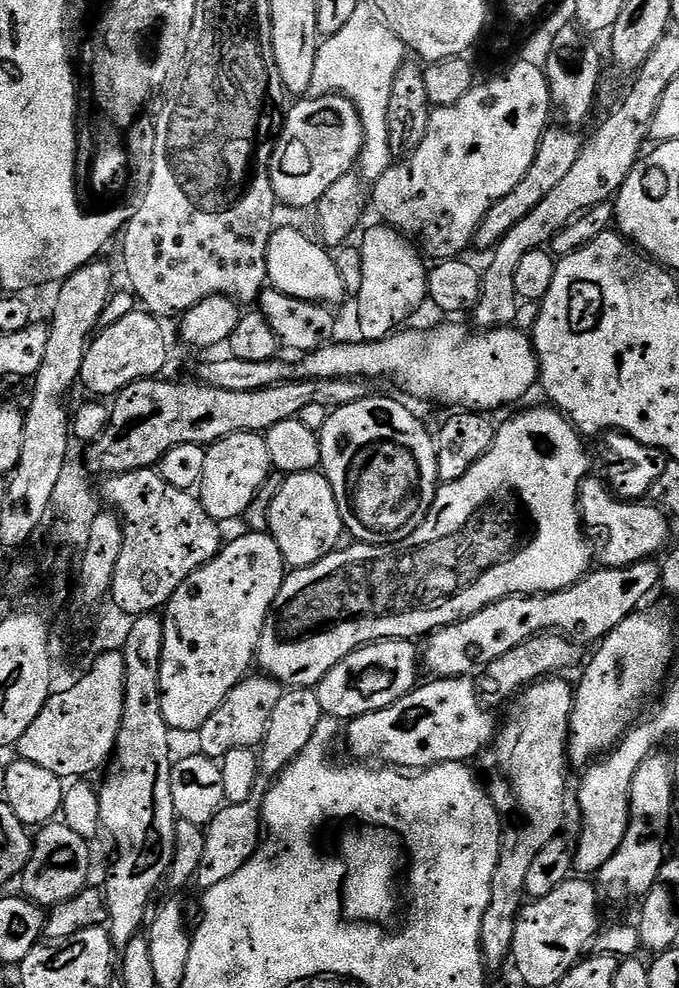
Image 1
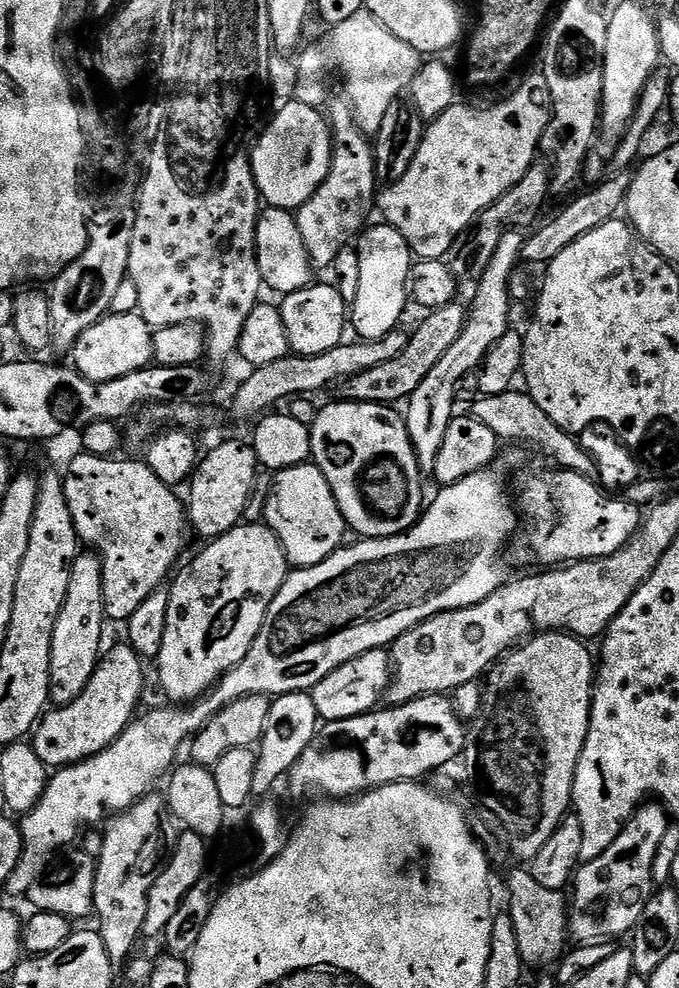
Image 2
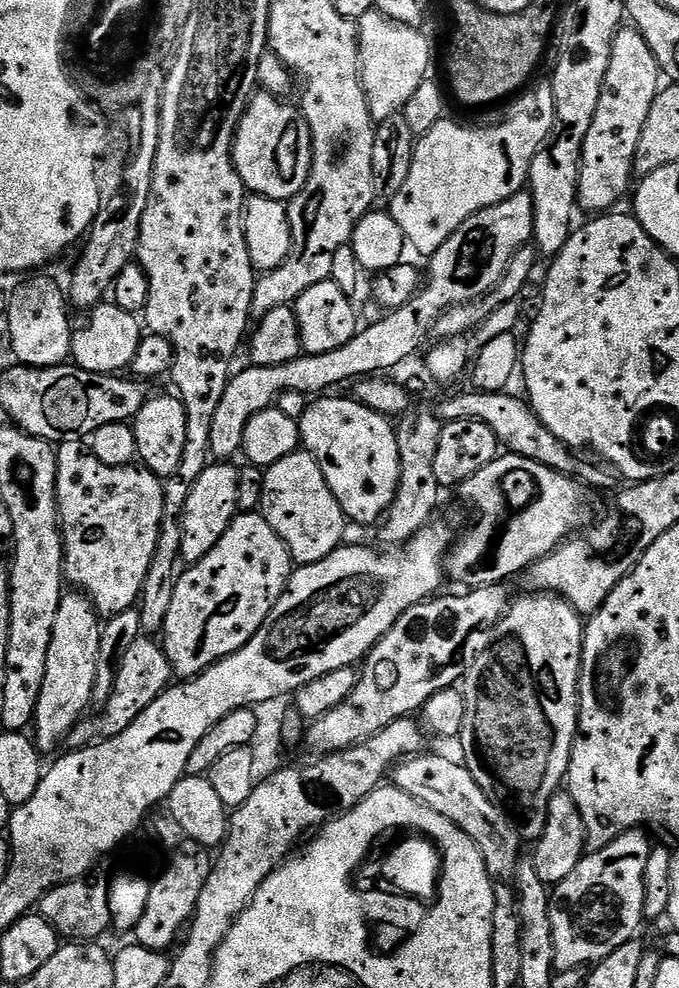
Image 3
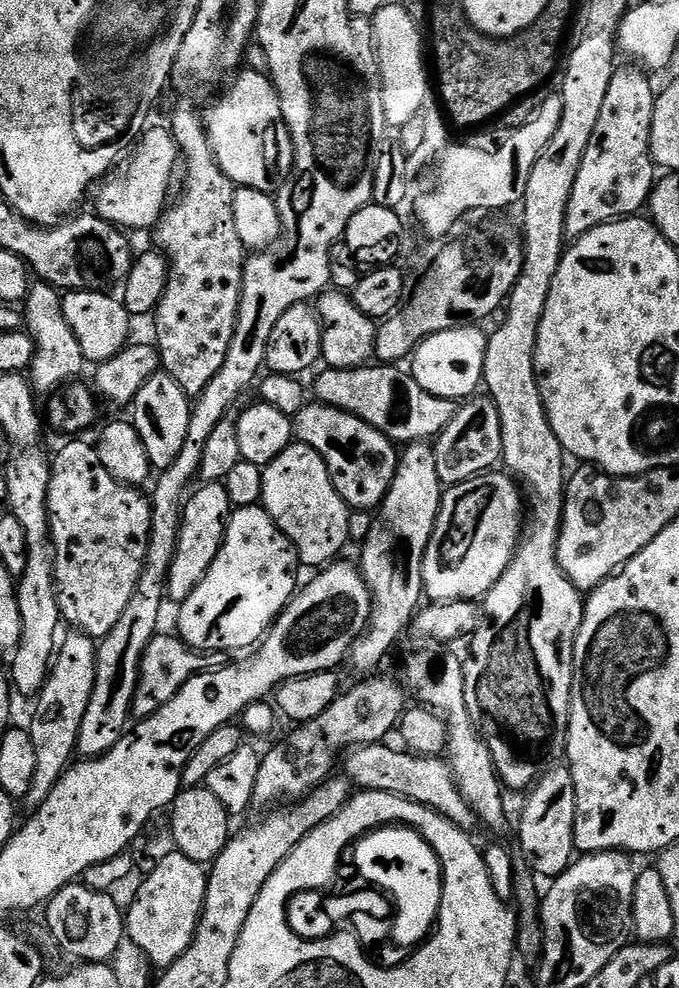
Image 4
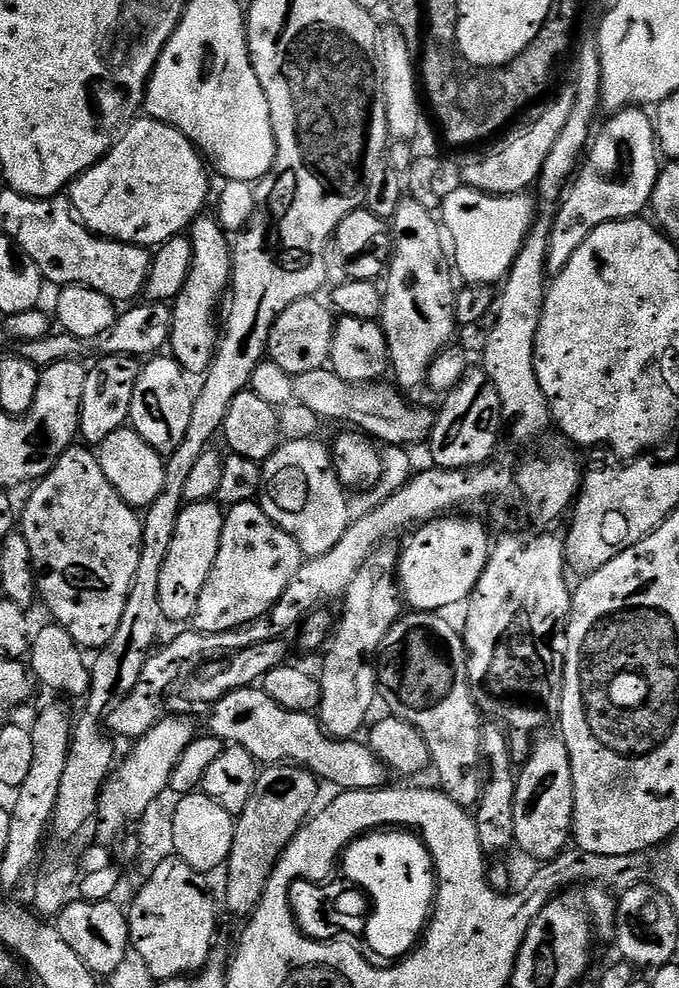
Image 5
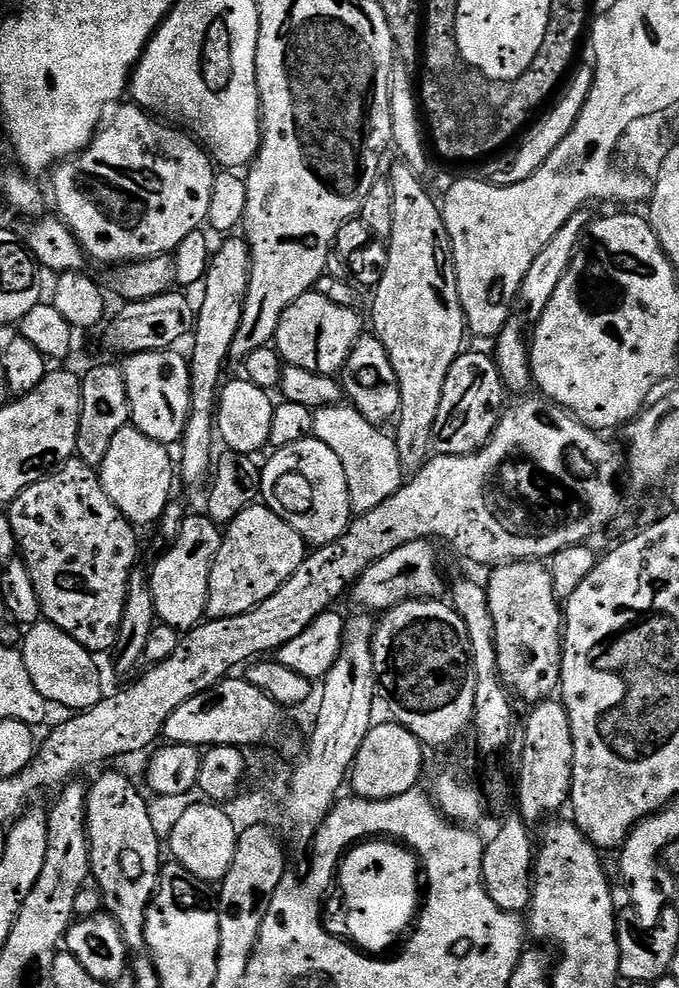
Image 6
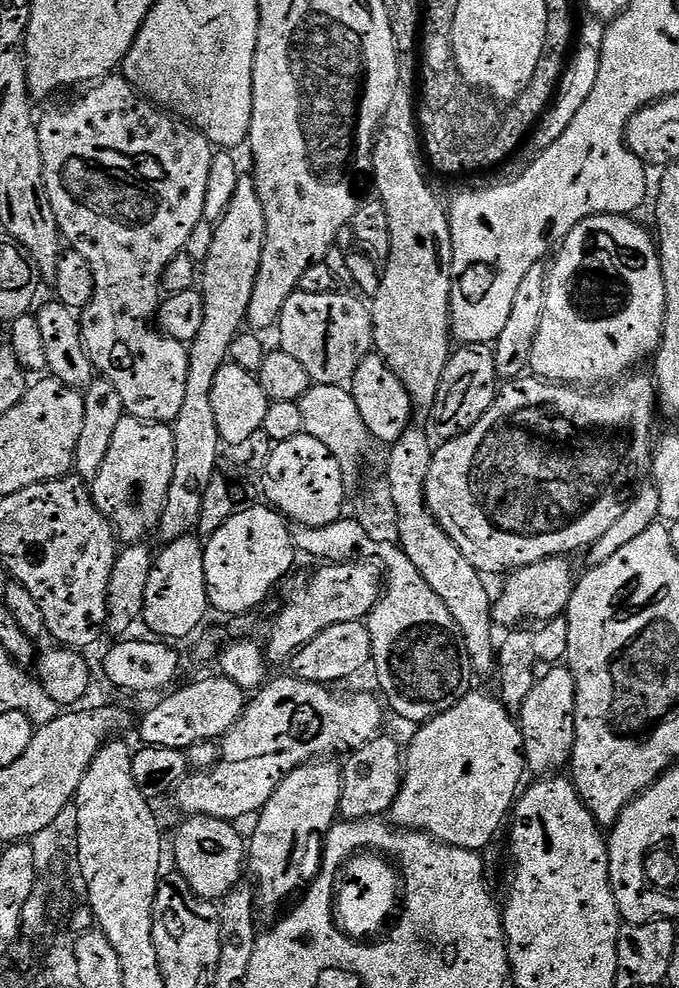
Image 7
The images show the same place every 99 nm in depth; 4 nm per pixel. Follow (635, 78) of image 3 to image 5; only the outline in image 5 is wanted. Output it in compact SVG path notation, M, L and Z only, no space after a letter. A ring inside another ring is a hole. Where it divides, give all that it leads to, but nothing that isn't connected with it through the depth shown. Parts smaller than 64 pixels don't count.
M633 106L623 108L621 112L611 113L604 124L604 129L595 133L590 147L586 152L586 159L579 169L578 175L571 181L566 195L563 197L560 209L557 210L556 216L552 220L552 238L548 247L548 274L549 277L555 278L570 262L574 250L590 238L598 226L609 224L615 220L634 220L641 215L640 212L649 207L654 194L654 186L660 177L662 167L662 153L658 147L656 126L651 115L643 107Z

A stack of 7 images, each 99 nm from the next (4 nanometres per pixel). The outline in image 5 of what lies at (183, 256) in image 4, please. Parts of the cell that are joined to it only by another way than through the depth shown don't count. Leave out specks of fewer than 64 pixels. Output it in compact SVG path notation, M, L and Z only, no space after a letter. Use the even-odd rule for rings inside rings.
M201 214L190 225L192 242L192 265L188 281L174 303L172 310L172 333L167 342L172 359L179 362L185 373L203 374L207 372L222 335L221 325L216 325L216 311L220 308L220 299L225 299L232 282L233 245L229 233L224 231L215 215Z

